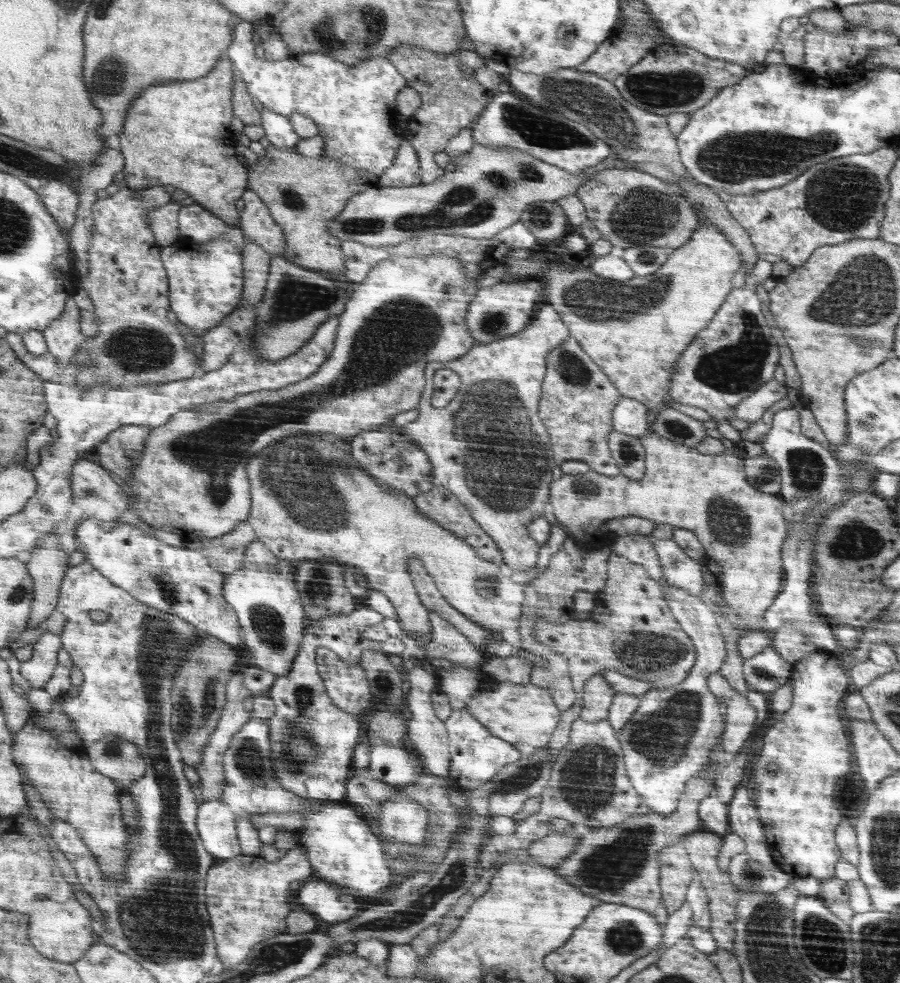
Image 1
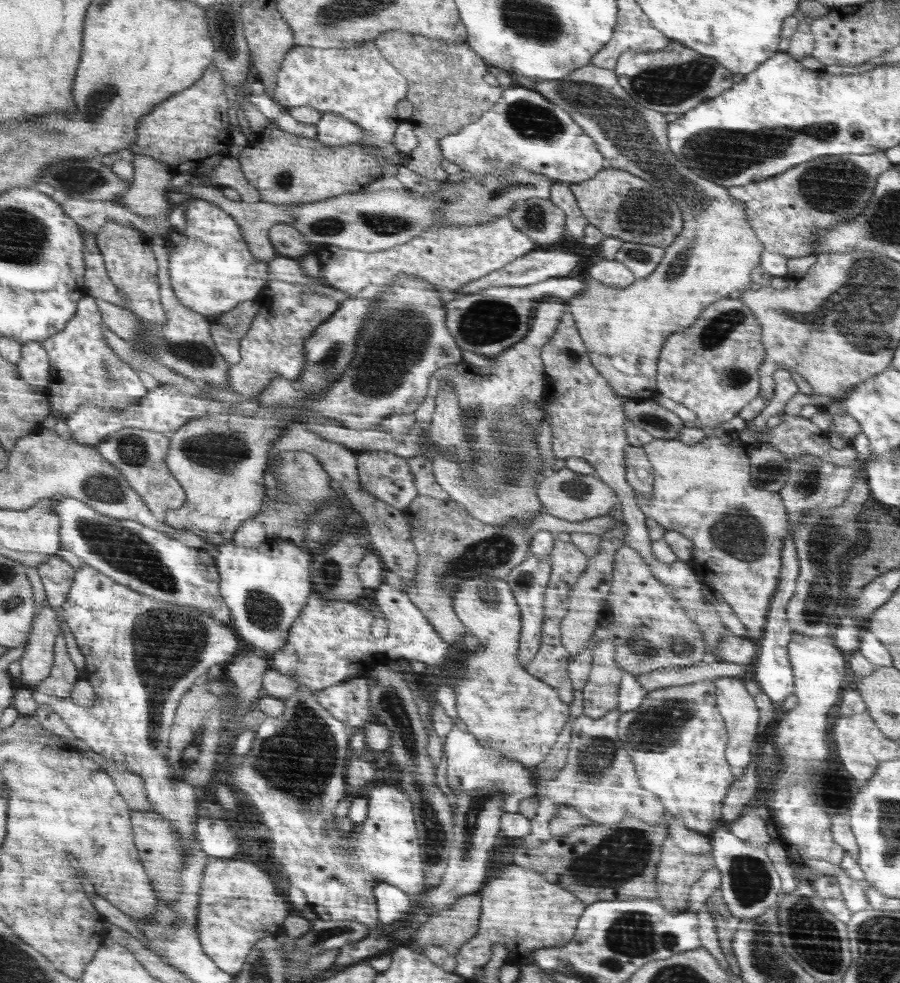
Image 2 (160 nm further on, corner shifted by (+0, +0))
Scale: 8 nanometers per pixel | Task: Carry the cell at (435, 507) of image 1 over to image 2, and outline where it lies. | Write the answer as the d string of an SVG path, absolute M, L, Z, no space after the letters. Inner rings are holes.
M418 495L409 507L402 510L408 515L413 543L416 545L420 562L417 564L416 583L408 586L410 600L420 609L440 638L448 644L461 639L467 629L459 620L453 607L453 597L459 584L475 576L488 575L505 579L509 572L520 563L526 562L526 549L533 536L542 530L555 533L599 534L624 525L622 518L613 518L609 514L580 522L570 522L540 512L536 519L527 524L527 529L486 524L471 517L458 501L432 496Z

